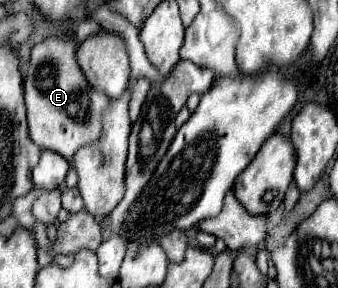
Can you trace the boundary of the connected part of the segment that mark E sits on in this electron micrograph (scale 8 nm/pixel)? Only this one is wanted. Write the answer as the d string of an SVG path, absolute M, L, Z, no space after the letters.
M71 35L47 37L31 49L25 73L25 105L29 137L39 149L57 151L65 159L71 159L77 149L97 141L101 111L107 103L107 95L89 87L83 71L79 69Z

